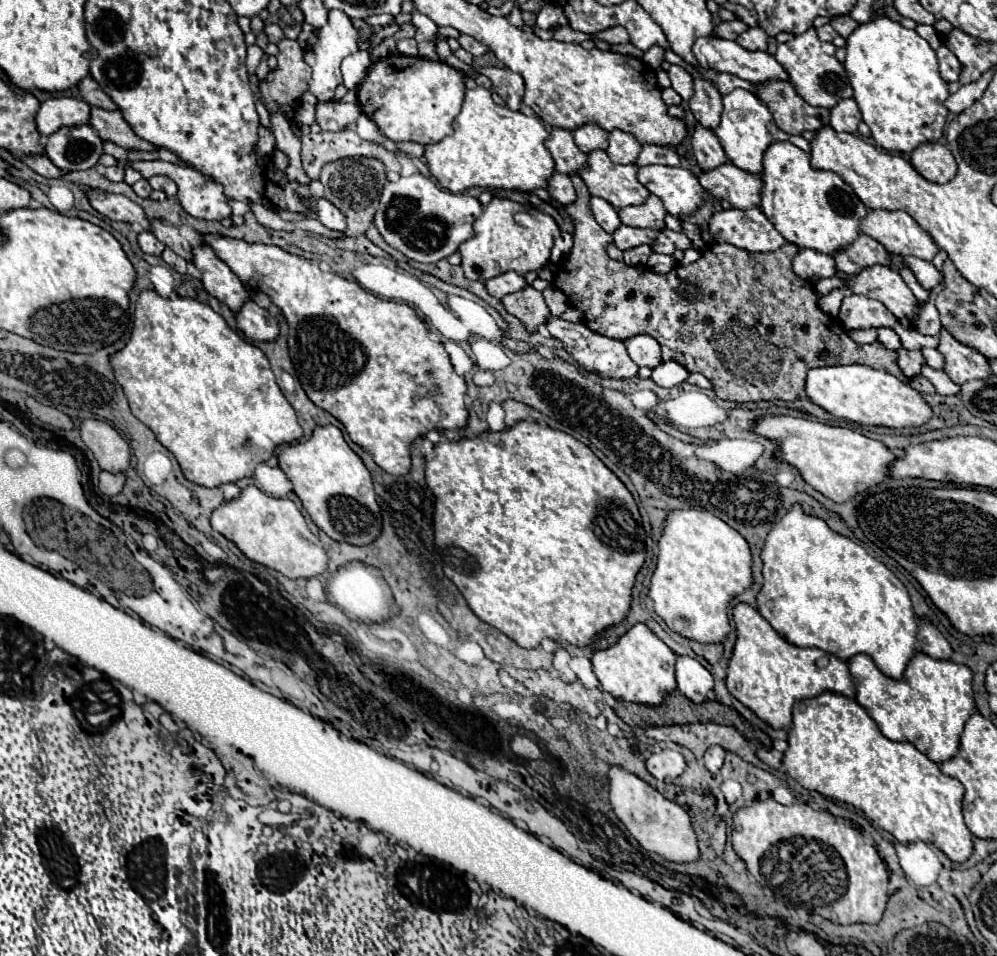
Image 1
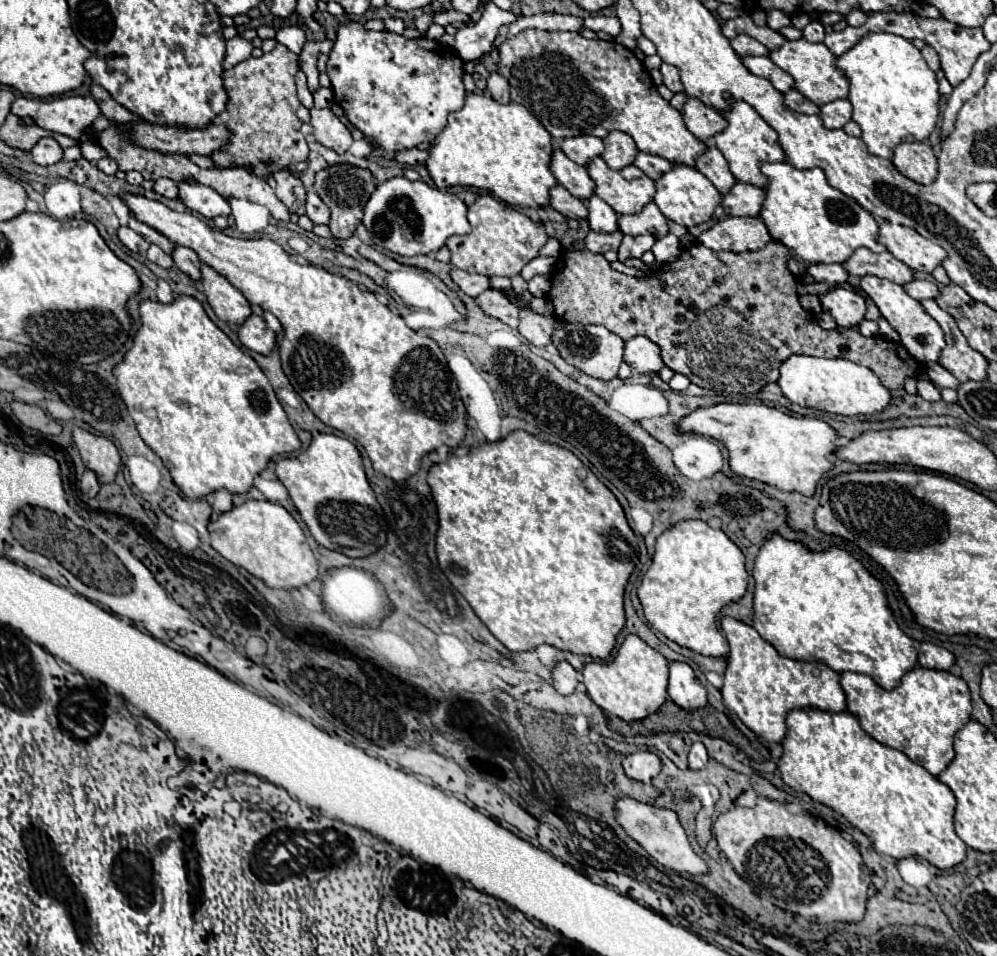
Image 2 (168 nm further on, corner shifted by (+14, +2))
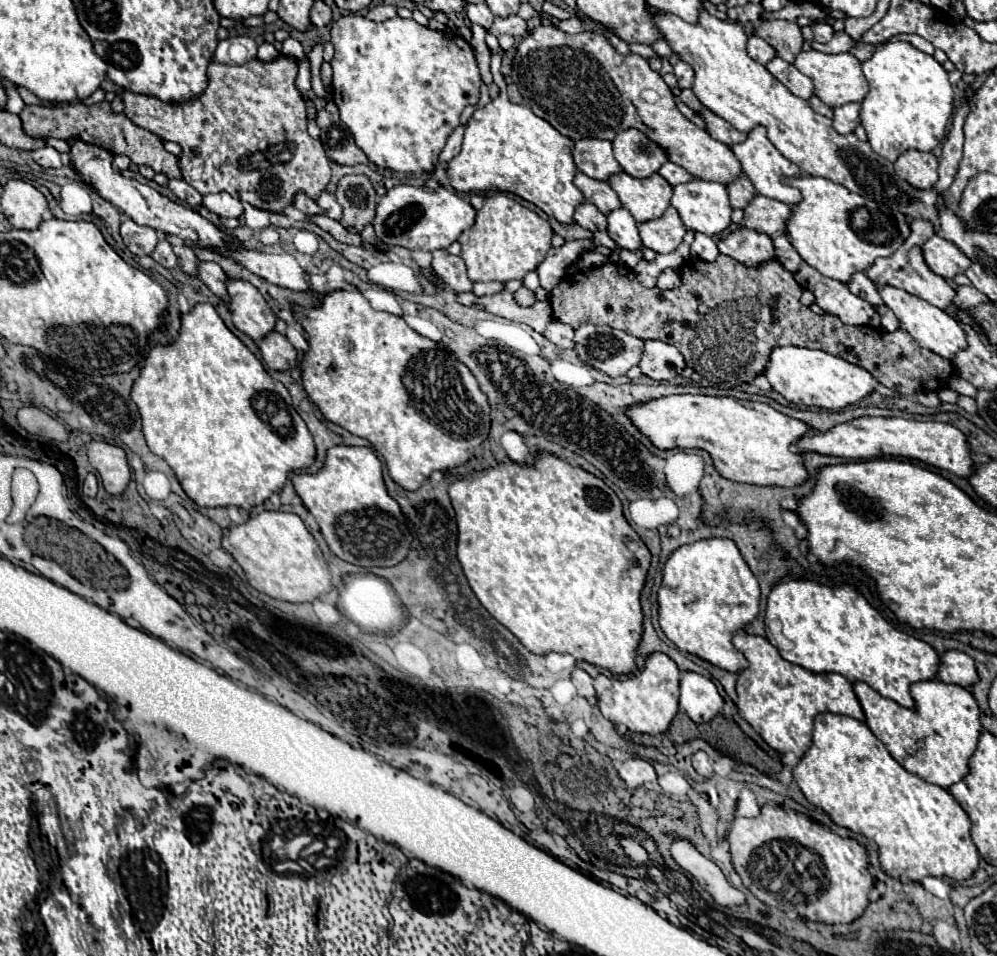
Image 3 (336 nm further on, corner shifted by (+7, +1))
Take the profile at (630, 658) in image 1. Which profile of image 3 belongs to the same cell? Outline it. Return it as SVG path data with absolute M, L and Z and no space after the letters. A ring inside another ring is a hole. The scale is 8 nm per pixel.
M651 653L645 659L641 673L633 679L613 679L605 675L595 677L595 691L597 705L609 721L615 725L625 725L635 733L657 735L669 727L679 709L679 667L665 653Z

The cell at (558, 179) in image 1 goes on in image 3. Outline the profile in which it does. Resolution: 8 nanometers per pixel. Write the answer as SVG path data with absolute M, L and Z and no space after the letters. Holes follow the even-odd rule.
M581 203L577 205L575 209L575 215L573 215L573 221L579 223L581 227L589 229L589 231L595 231L595 229L605 229L605 215L591 203Z

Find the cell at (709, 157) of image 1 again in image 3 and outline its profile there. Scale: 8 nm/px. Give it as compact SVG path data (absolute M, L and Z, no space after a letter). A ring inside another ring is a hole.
M739 175L737 179L733 179L727 185L727 191L729 191L731 205L739 207L739 209L743 209L749 203L749 199L753 199L753 195L755 195L755 187L753 187L753 183L749 183L749 179L745 179L745 175Z

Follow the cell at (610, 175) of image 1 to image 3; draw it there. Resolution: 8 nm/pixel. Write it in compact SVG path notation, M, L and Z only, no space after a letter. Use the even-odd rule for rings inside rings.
M615 173L607 183L619 195L621 207L627 209L637 223L661 217L669 207L673 187L657 173L645 179L631 177L627 173Z

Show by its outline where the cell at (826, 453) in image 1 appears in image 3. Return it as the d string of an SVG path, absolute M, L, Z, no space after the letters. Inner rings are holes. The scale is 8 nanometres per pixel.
M671 395L635 405L629 419L659 449L703 449L711 453L715 469L729 481L771 487L797 487L809 479L805 459L797 455L797 441L811 433L811 427L799 419L787 417L773 407L735 397L707 395Z

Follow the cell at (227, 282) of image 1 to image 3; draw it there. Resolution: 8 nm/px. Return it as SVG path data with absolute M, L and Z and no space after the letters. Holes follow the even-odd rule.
M229 279L227 295L233 325L253 341L261 341L263 335L275 325L275 313L269 309L261 293L249 281Z

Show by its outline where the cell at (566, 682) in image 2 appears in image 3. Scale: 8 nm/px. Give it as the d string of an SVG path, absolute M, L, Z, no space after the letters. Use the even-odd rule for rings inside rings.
M577 667L573 673L571 673L571 681L577 689L577 693L585 699L593 699L595 697L595 689L593 689L593 677L587 675L581 667Z

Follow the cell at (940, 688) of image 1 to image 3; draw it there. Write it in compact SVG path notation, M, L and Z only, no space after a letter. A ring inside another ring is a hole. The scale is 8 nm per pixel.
M939 679L919 681L911 687L911 697L915 699L913 709L881 697L873 687L861 681L853 683L853 691L865 711L867 725L873 735L909 773L915 773L943 789L965 777L967 763L977 749L981 733L979 707L967 687L943 683Z

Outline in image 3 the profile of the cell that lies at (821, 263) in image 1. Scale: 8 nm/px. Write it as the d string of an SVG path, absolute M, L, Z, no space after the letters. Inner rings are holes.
M853 273L851 279L847 281L847 287L849 287L851 293L855 293L857 297L869 301L871 305L875 305L875 307L877 307L877 305L883 305L875 283L873 283L865 273Z

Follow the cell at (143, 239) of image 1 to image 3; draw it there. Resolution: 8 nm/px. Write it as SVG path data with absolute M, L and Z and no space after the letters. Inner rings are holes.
M127 219L121 225L121 237L123 237L123 243L127 245L127 249L133 255L151 255L153 249L155 249L155 245L157 245L157 233L155 233L155 229L137 225L131 219Z

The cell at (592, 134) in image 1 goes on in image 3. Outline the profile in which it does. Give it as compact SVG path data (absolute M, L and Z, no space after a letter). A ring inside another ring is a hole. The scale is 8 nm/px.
M603 139L575 141L573 159L575 159L575 165L579 171L583 171L585 175L599 179L599 181L607 181L613 173L623 171L621 165L617 163L617 159L613 157L611 141L603 141Z

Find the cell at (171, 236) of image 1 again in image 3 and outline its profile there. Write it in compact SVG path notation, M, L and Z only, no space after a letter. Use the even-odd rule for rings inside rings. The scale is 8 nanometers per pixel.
M199 261L197 263L197 277L221 299L227 301L227 289L225 289L225 281L227 275L223 273L223 269L217 263L207 263L207 261Z

